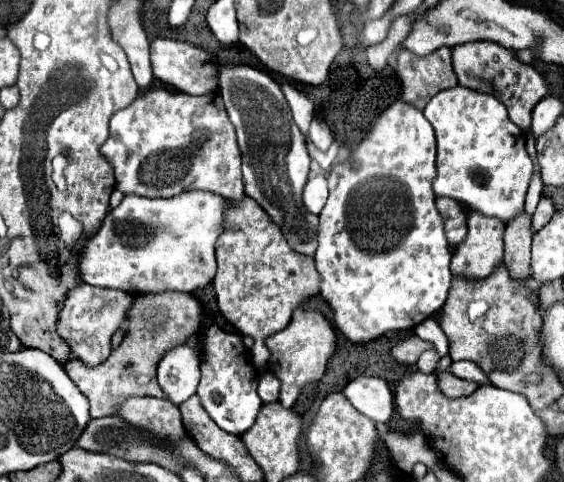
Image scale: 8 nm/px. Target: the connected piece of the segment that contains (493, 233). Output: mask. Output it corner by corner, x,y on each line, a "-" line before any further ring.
468,211
468,235
452,255
452,275
466,279
484,279
496,265
502,263
504,221
496,217
482,217
482,213

